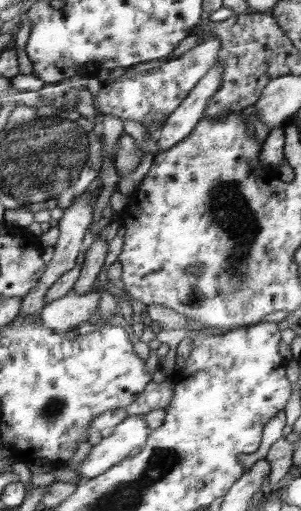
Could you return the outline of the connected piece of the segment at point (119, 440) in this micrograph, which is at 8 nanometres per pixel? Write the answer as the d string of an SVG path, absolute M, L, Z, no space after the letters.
M143 415L125 418L114 433L92 447L85 461L77 465L81 481L89 480L106 473L112 466L119 464L135 448L143 448L152 430L143 422Z

